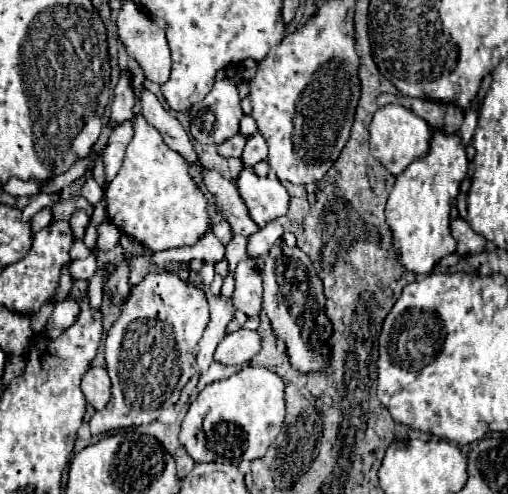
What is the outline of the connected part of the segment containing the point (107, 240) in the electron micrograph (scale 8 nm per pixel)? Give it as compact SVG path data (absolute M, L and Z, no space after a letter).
M105 221L97 227L97 249L103 251L111 251L117 243L119 243L119 229L115 229L115 225L111 225L111 221Z

